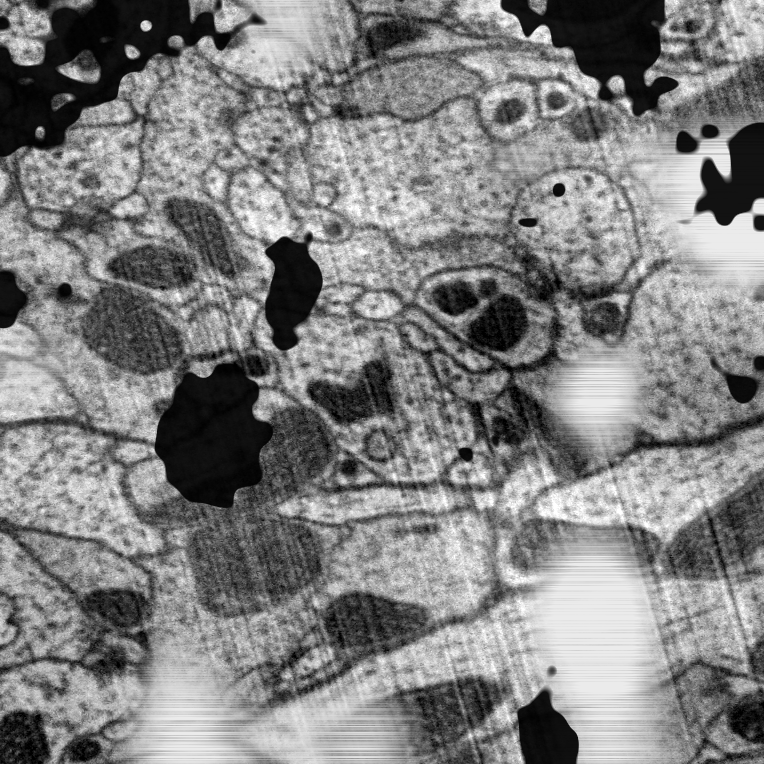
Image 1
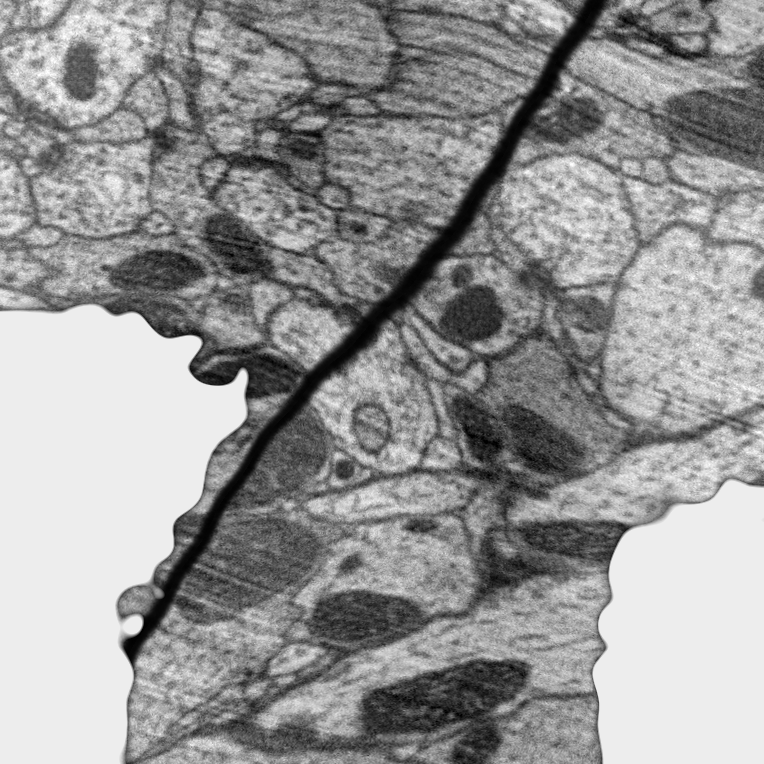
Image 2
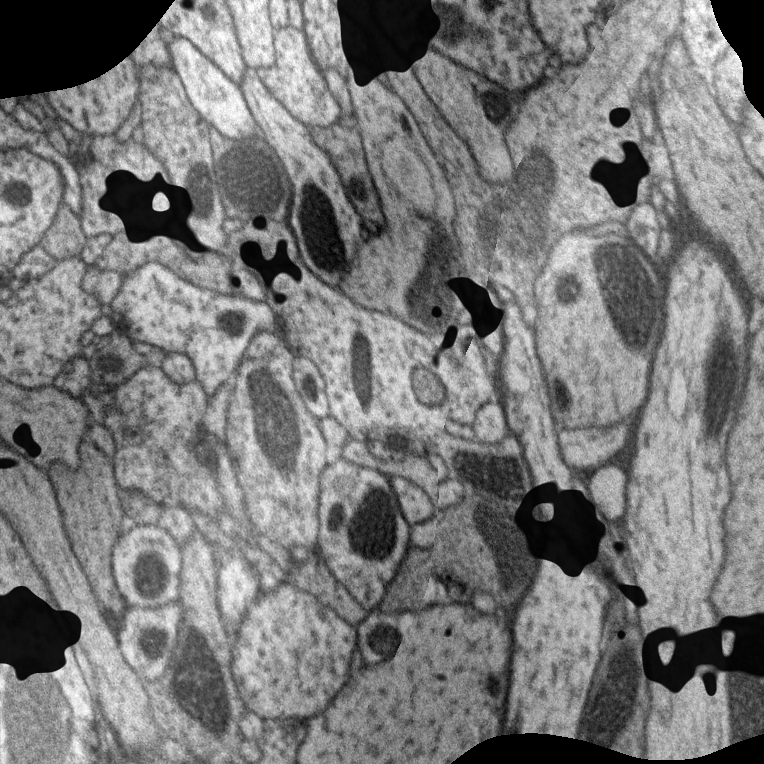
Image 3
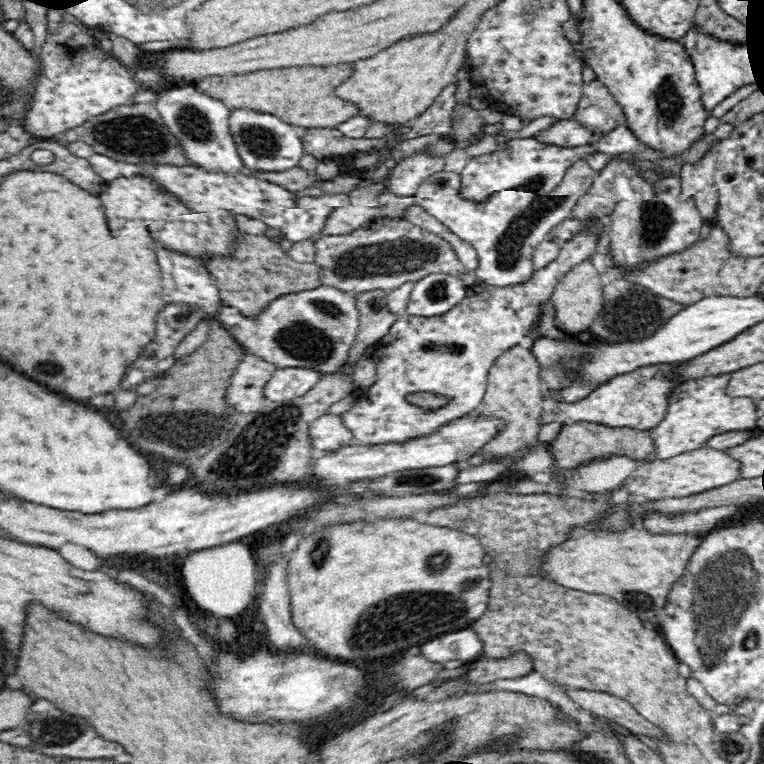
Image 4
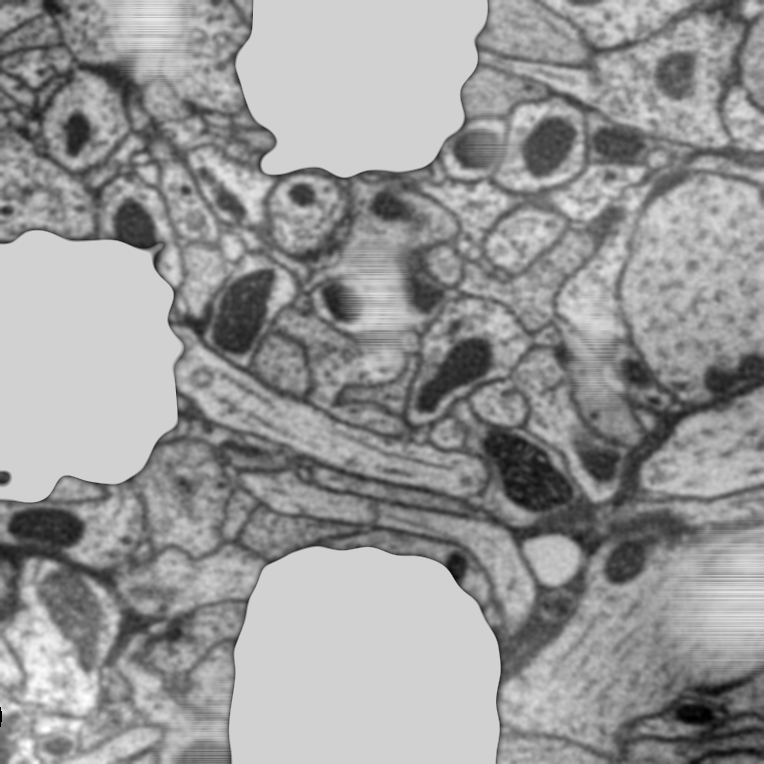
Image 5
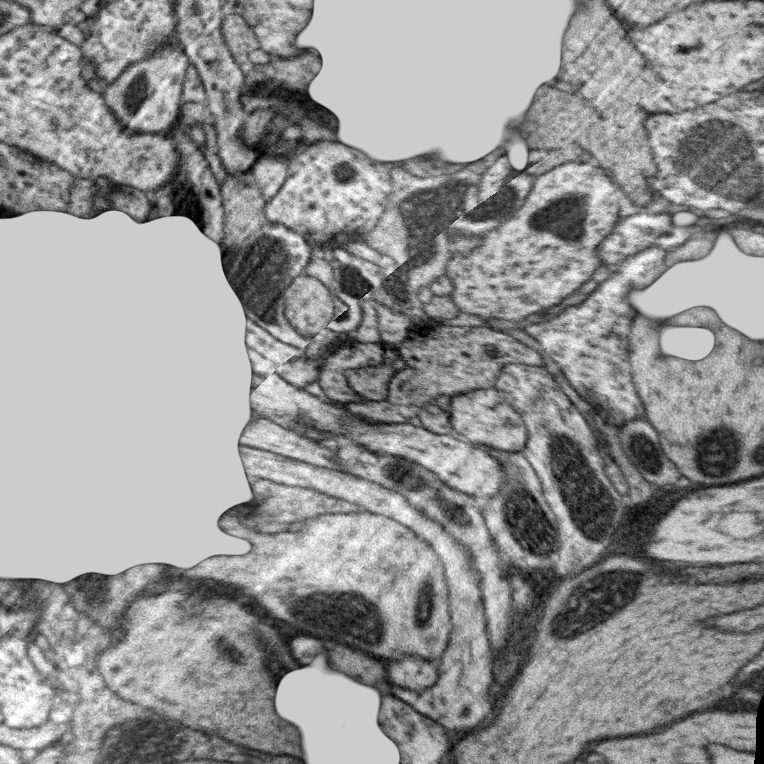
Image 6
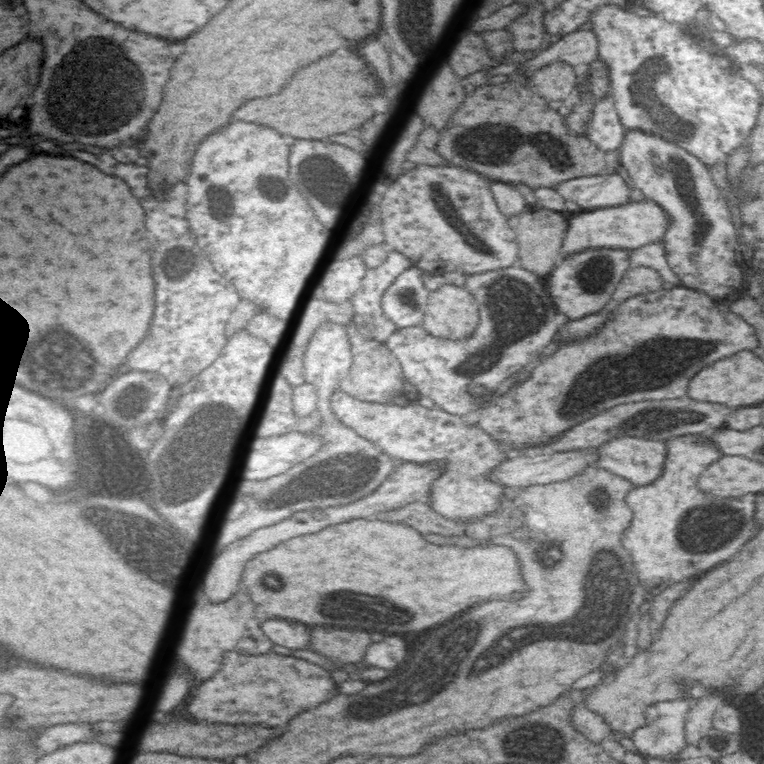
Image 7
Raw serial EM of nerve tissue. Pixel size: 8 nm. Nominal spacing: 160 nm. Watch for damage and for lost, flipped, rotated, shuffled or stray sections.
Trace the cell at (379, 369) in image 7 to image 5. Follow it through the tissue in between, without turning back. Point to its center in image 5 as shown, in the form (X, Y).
(394, 396)

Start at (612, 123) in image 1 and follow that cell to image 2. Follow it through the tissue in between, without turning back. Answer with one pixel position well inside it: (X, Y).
(594, 125)

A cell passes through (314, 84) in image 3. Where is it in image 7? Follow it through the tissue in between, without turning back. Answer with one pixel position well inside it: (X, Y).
(676, 531)

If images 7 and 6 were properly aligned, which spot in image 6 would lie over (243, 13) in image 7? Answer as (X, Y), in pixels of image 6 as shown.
(627, 46)

